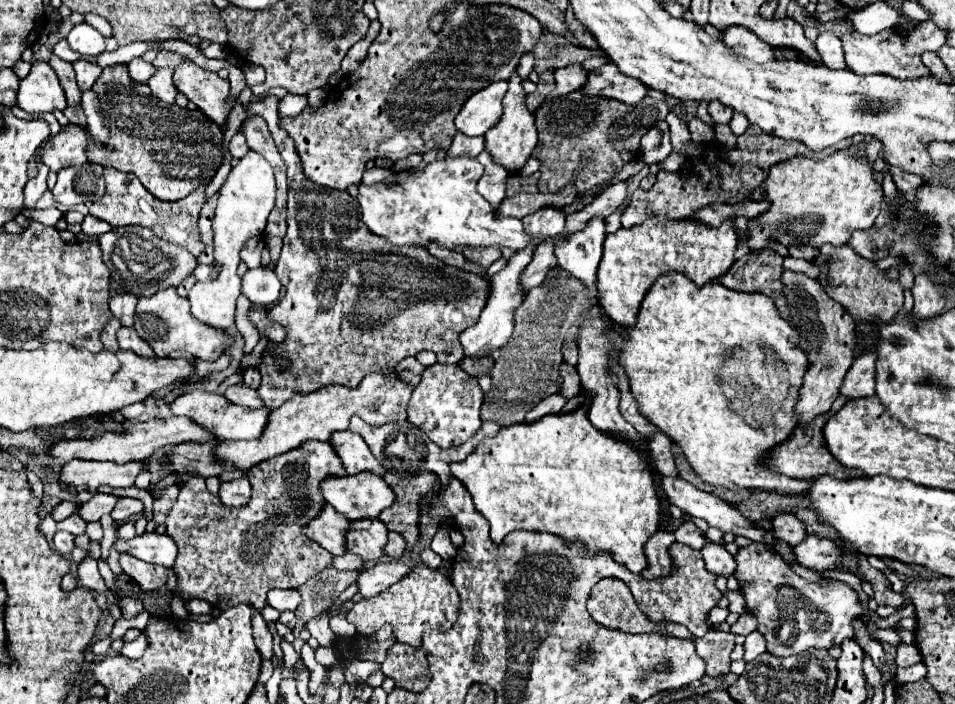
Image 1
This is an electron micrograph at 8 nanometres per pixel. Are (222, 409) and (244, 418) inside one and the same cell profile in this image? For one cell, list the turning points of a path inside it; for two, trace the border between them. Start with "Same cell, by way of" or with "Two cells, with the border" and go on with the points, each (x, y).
Same cell, by way of (222, 420)

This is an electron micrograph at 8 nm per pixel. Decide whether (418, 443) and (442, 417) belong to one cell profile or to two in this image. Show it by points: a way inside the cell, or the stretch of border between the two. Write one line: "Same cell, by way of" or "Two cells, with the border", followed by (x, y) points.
Two cells, with the border (407, 421), (420, 428), (434, 444), (443, 449), (453, 448), (467, 442), (480, 431), (483, 423)

